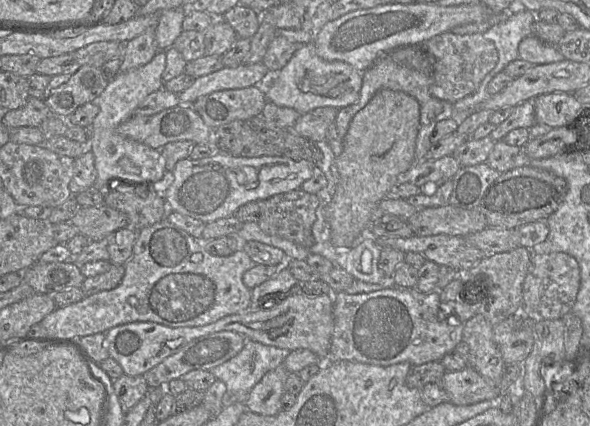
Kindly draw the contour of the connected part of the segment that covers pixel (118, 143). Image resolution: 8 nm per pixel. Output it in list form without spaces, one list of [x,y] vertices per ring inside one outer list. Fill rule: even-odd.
[[[158,51],[156,53],[156,55],[153,57],[153,59],[150,62],[148,62],[147,64],[140,66],[138,68],[131,69],[127,72],[119,72],[112,80],[109,81],[107,87],[104,89],[104,91],[97,98],[97,105],[99,107],[99,113],[94,118],[93,123],[91,125],[91,128],[92,128],[91,152],[93,153],[93,155],[95,157],[95,168],[97,171],[97,178],[96,178],[95,183],[94,183],[94,187],[102,193],[102,195],[104,196],[104,202],[105,202],[105,197],[109,192],[110,185],[108,185],[108,184],[111,184],[112,182],[116,182],[115,180],[123,181],[123,183],[128,184],[128,185],[133,185],[133,182],[134,183],[142,183],[142,182],[151,181],[154,183],[155,189],[159,189],[159,191],[160,191],[160,189],[164,185],[166,185],[166,182],[172,178],[172,172],[166,171],[163,156],[161,154],[161,149],[151,148],[143,143],[128,139],[126,137],[123,137],[122,135],[120,135],[117,132],[117,128],[119,127],[119,125],[122,124],[123,122],[127,121],[128,119],[130,119],[134,115],[134,111],[136,110],[136,108],[140,105],[140,103],[142,101],[144,101],[146,99],[146,97],[149,94],[161,89],[164,86],[164,82],[162,80],[162,74],[164,72],[165,67],[166,67],[166,52],[165,51]]]

